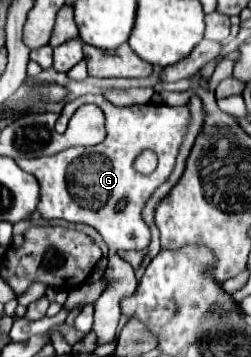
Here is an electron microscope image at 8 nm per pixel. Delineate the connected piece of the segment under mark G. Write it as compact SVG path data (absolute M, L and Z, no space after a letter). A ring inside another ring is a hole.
M85 94L65 104L55 126L57 132L65 132L73 112L87 102L95 102L105 112L107 138L101 144L89 148L73 146L53 156L33 160L17 158L17 164L21 170L33 174L41 186L41 200L37 210L43 218L61 218L95 228L109 246L109 254L115 254L117 250L143 250L151 242L151 230L141 218L141 212L153 192L171 176L175 168L181 142L191 122L189 106L173 108L167 104L135 104L119 108L99 94ZM143 150L153 150L159 158L159 164L151 174L141 174L133 166L135 158ZM123 200L125 206L117 210L117 204Z

